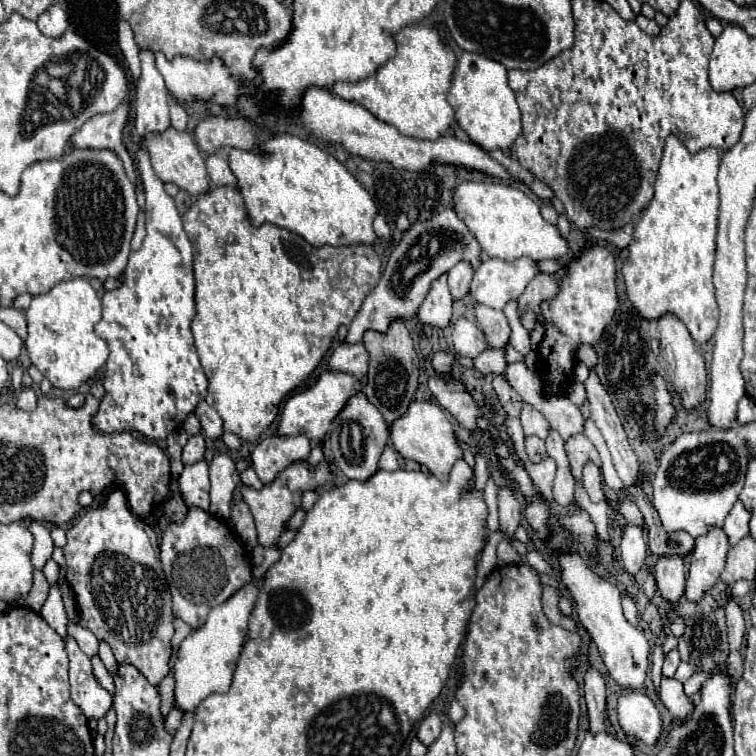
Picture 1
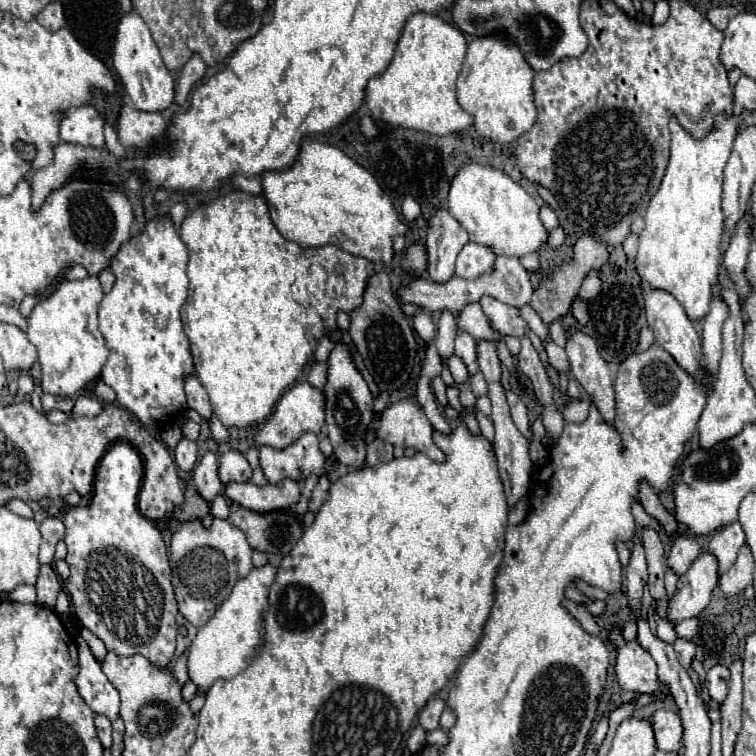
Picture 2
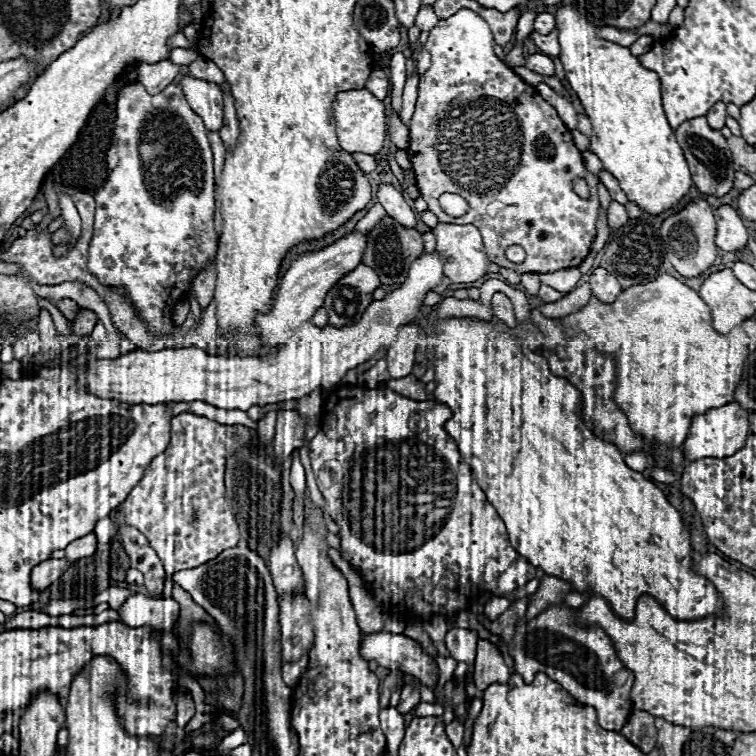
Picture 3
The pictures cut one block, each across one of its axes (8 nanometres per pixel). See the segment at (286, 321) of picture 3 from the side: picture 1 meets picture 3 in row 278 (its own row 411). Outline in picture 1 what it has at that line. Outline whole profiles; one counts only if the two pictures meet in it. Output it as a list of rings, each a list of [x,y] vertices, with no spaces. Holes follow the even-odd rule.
[[[322,372],[318,376],[318,380],[310,388],[292,394],[286,400],[286,404],[282,408],[282,416],[280,416],[278,436],[298,436],[298,434],[304,434],[310,440],[326,438],[326,434],[330,430],[330,422],[336,416],[336,410],[340,410],[340,406],[344,406],[344,398],[348,398],[348,394],[352,394],[352,386],[360,386],[360,390],[362,390],[362,382],[356,380],[352,374]]]

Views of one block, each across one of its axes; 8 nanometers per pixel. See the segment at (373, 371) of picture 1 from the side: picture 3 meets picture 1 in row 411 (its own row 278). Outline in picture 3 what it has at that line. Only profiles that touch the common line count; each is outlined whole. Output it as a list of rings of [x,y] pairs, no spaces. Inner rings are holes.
[[[386,216],[382,222],[378,222],[370,230],[370,240],[368,240],[368,246],[364,252],[364,264],[370,266],[372,270],[376,270],[382,286],[398,286],[408,276],[408,266],[416,258],[420,258],[422,252],[424,252],[424,246],[422,246],[422,236],[418,234],[418,230],[404,228],[394,218]]]

